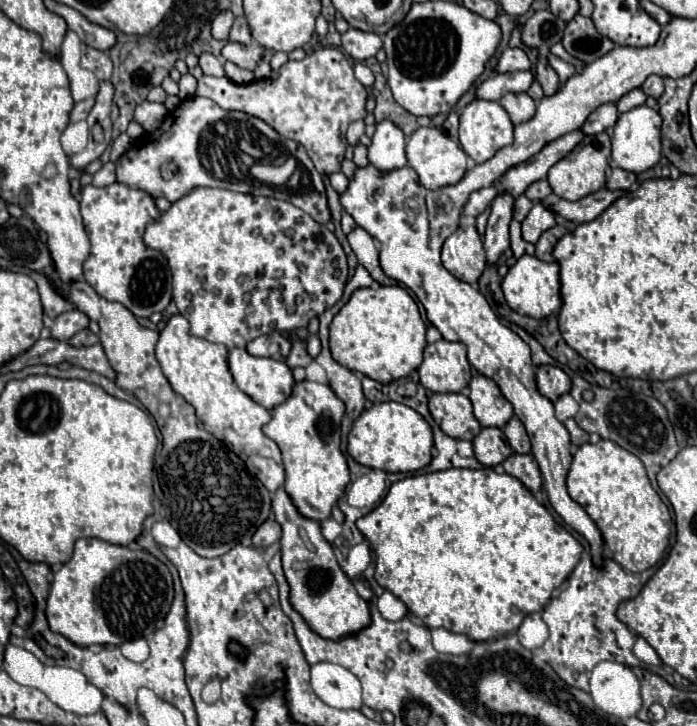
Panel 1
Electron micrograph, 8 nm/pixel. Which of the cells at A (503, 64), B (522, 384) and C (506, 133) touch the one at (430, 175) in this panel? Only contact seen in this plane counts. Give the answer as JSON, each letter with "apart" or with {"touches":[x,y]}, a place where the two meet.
{"A":"apart","B":{"touches":[417,177]},"C":{"touches":[463,150]}}

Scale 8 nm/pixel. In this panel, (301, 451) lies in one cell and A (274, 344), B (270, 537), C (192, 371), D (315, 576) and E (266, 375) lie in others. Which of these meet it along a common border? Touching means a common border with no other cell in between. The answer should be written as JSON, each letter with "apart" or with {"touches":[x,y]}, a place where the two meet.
{"A":"apart","B":"apart","C":{"touches":[276,446]},"D":{"touches":[297,508]},"E":{"touches":[286,399]}}

